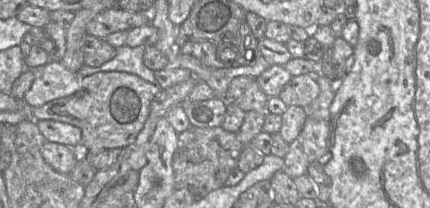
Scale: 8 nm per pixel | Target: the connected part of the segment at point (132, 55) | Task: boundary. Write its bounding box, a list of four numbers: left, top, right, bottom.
[78,44,156,83]

